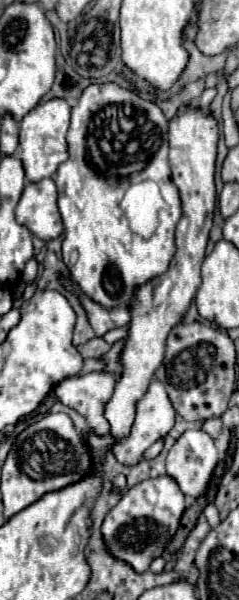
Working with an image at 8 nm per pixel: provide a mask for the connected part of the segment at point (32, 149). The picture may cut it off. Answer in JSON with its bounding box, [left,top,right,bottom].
[17,99,69,183]

